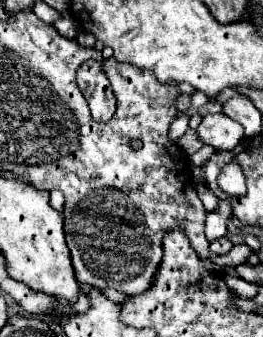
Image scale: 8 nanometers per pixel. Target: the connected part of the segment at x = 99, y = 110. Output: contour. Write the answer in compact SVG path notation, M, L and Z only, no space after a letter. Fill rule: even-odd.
M88 60L78 70L78 86L88 102L92 118L96 122L106 122L114 116L116 99L111 84L102 72L102 66Z

